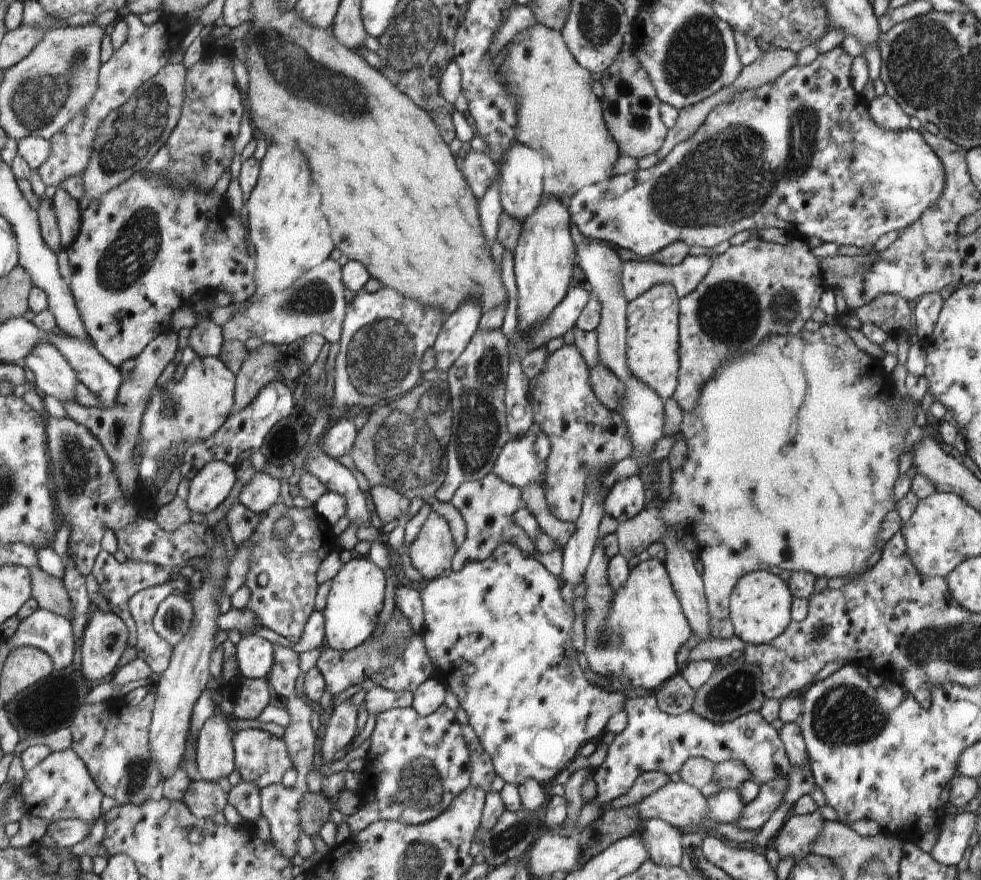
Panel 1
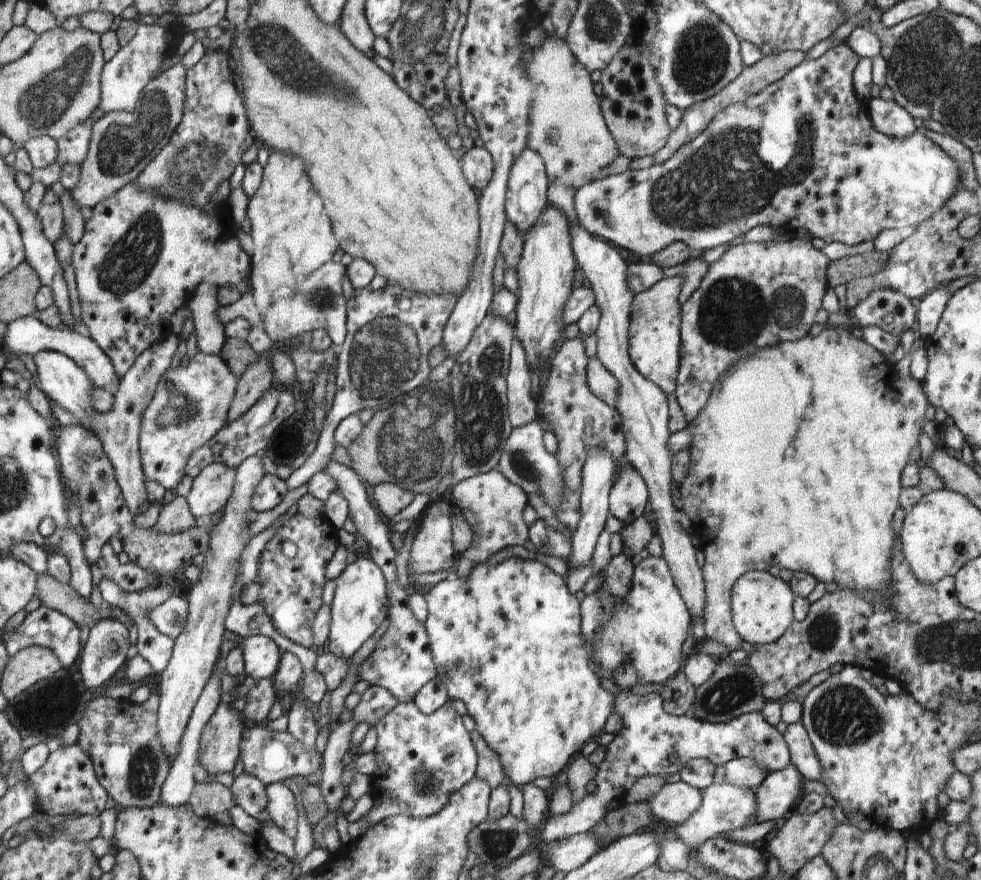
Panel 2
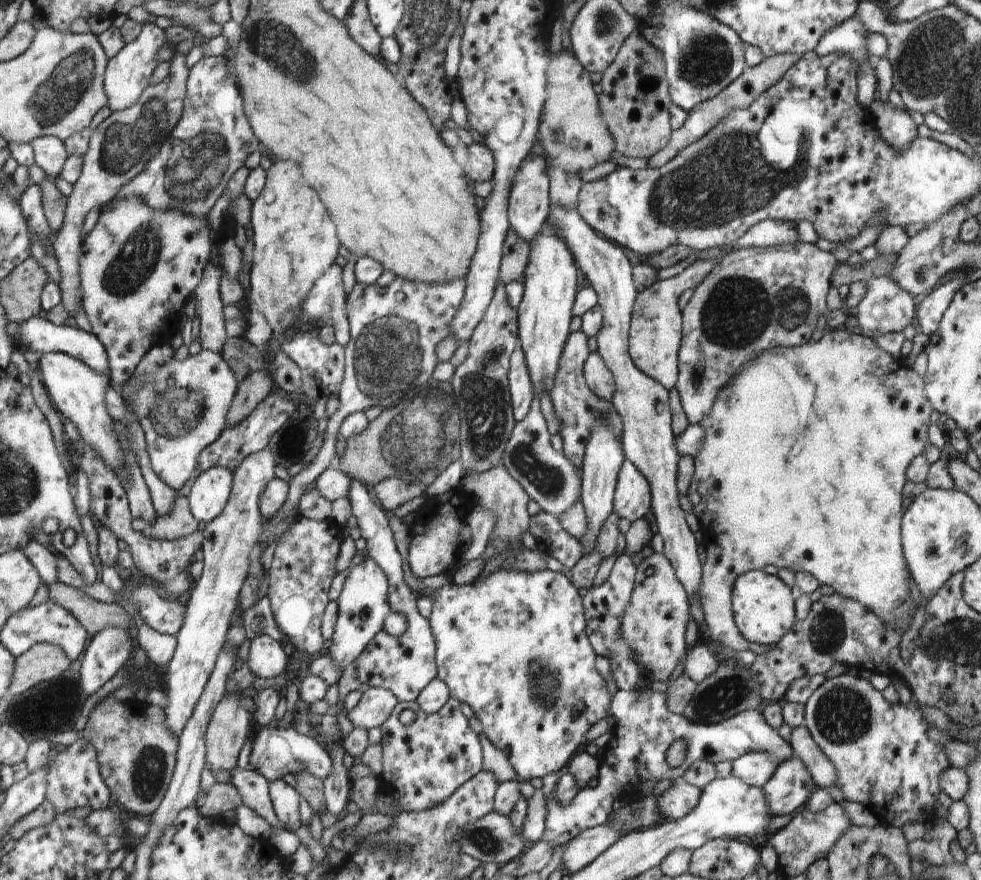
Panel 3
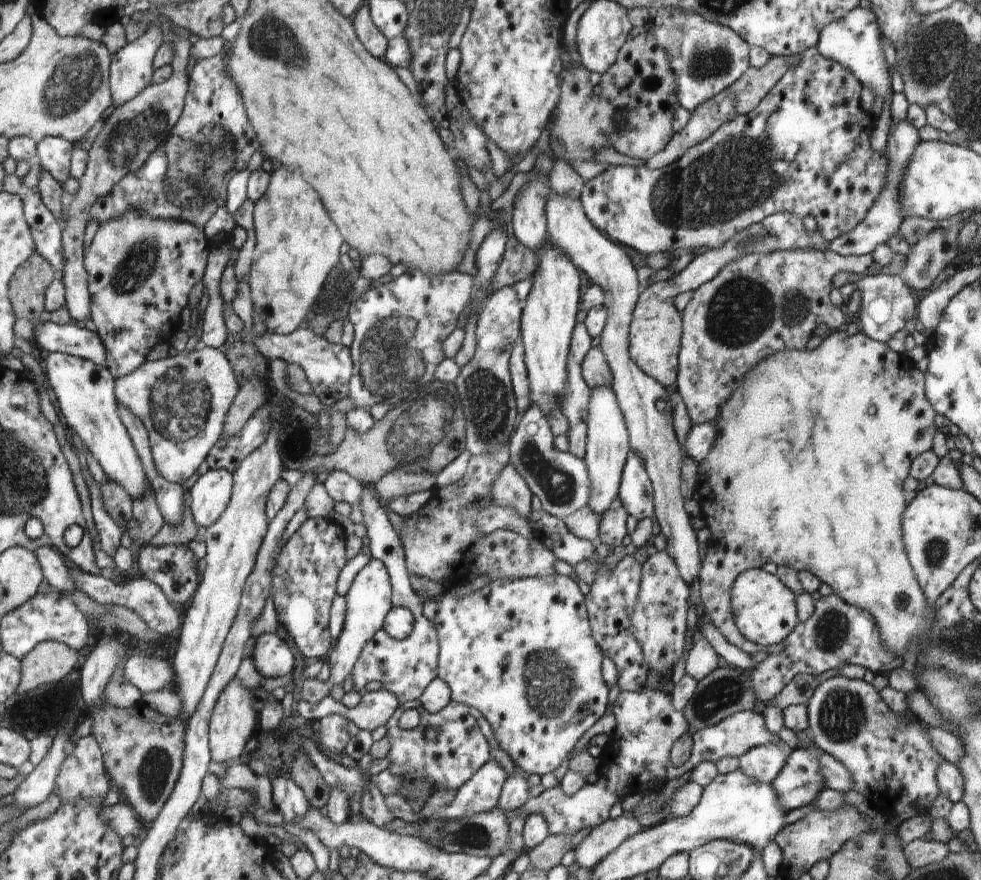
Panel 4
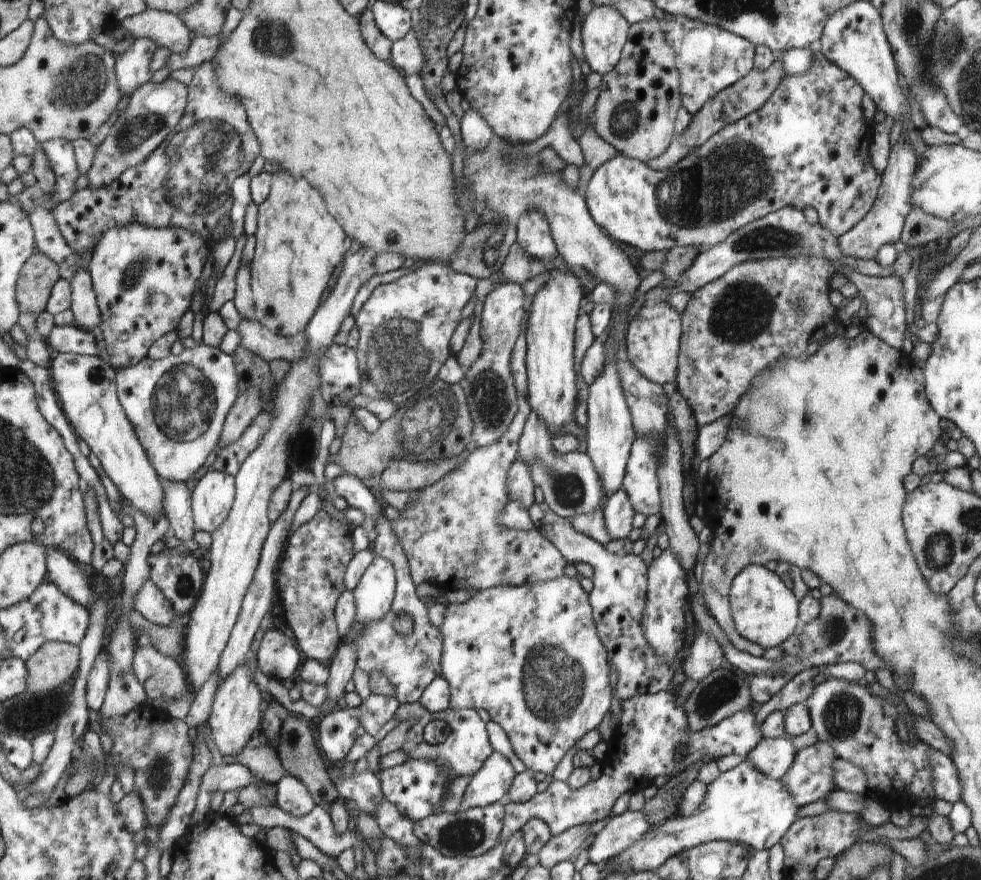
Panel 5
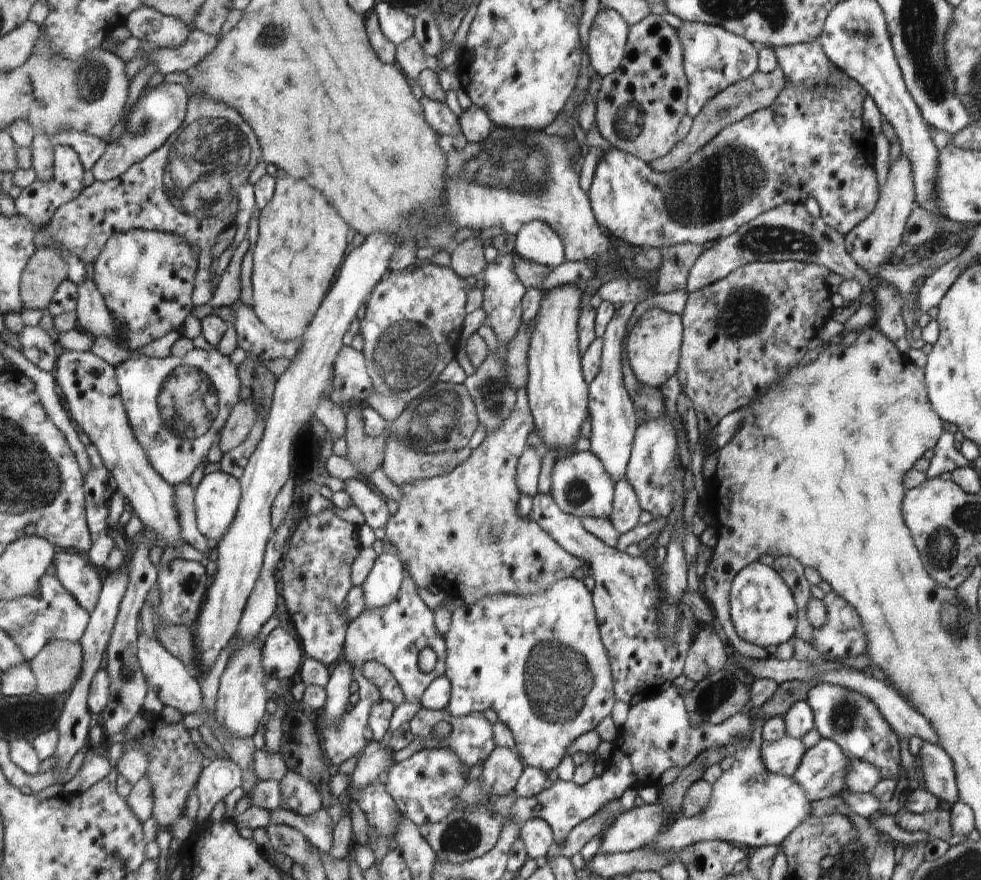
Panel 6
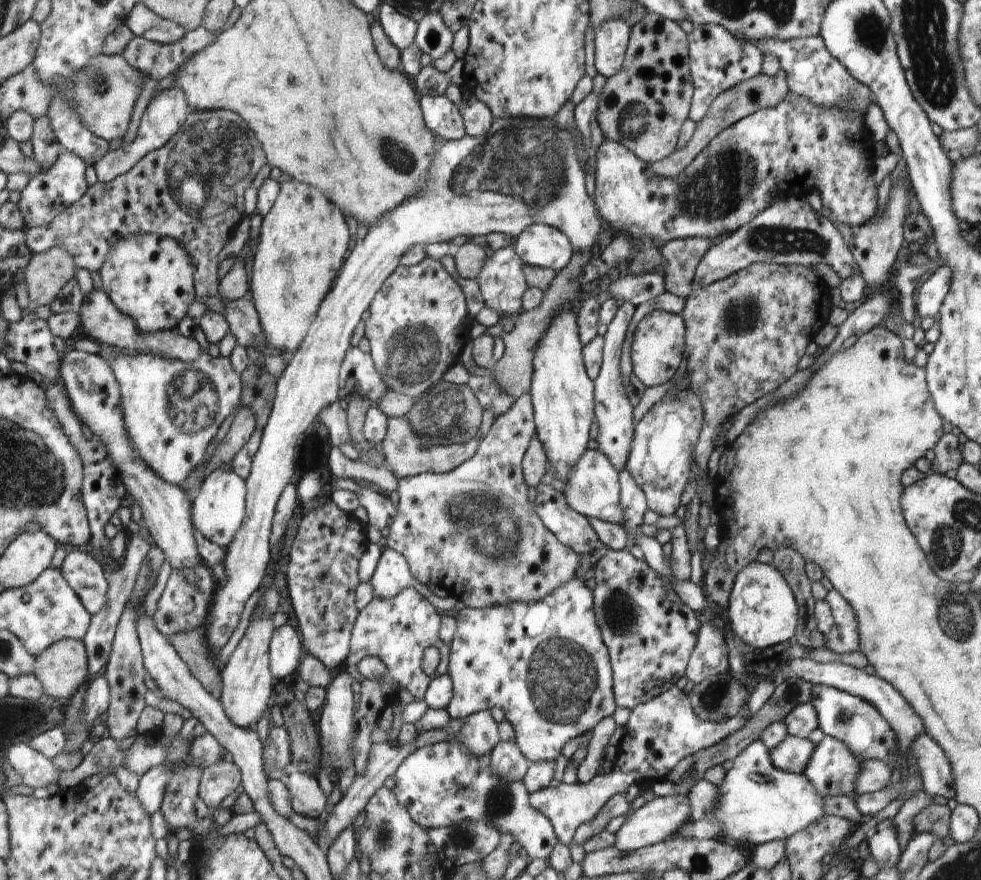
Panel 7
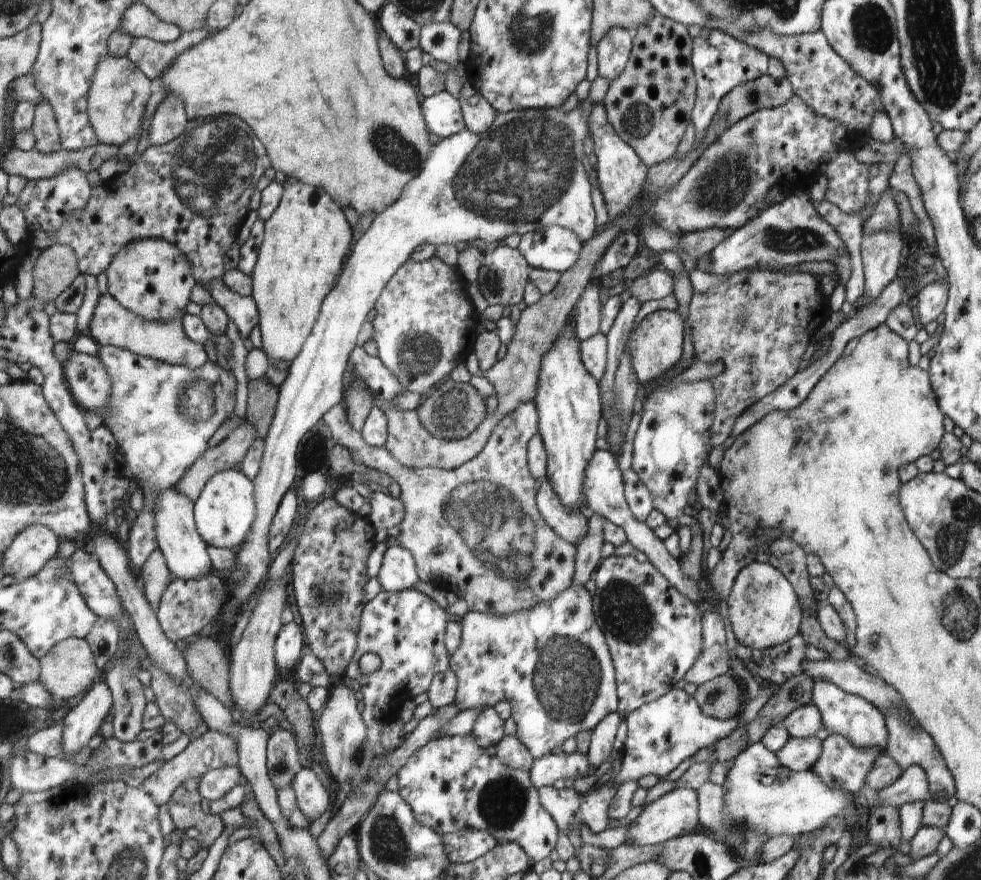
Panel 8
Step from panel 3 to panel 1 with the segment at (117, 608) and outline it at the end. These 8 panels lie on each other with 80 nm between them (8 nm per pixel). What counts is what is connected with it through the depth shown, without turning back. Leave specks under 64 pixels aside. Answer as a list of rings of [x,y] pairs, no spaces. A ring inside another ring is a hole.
[[[40,567],[28,570],[31,574],[32,598],[38,602],[39,608],[70,620],[71,600],[63,587],[63,581],[46,574]]]

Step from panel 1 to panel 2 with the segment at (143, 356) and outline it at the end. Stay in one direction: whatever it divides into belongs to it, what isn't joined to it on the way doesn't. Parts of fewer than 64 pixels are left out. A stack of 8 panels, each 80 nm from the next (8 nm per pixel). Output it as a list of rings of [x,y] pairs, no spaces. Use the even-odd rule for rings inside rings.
[[[170,334],[147,349],[132,366],[130,372],[119,379],[112,408],[105,413],[96,412],[94,425],[91,426],[93,433],[101,440],[103,450],[114,464],[123,497],[135,515],[141,514],[150,506],[139,453],[140,421],[157,387],[163,384],[162,378],[165,372],[170,369],[177,346],[178,337]]]

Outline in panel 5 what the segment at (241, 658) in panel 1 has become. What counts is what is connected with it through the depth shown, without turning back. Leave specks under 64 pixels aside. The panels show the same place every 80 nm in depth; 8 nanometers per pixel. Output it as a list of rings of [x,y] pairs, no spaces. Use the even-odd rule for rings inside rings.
[[[267,630],[258,641],[259,649],[254,655],[260,670],[270,678],[283,683],[293,680],[300,663],[300,652],[294,638],[286,637],[280,630]]]

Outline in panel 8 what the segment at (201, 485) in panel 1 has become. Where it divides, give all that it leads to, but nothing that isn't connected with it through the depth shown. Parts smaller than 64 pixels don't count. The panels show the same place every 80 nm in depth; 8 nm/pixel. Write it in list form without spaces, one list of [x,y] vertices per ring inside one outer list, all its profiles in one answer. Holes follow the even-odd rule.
[[[238,468],[224,469],[207,482],[194,502],[197,530],[208,545],[236,550],[254,522],[256,505],[253,499],[254,483]]]

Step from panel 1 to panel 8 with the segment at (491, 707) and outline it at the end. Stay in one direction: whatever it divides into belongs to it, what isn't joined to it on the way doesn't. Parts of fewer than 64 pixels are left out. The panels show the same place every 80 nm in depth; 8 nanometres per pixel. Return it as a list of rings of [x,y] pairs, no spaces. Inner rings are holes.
[[[570,585],[565,588],[553,601],[543,602],[532,609],[522,612],[508,613],[505,615],[483,613],[480,611],[469,610],[463,615],[461,621],[461,639],[459,647],[450,656],[450,668],[456,675],[457,689],[455,694],[455,705],[460,712],[486,707],[494,707],[498,702],[506,700],[511,702],[511,717],[517,726],[516,736],[524,742],[527,749],[531,752],[534,760],[546,757],[553,752],[554,748],[560,748],[562,743],[570,737],[575,737],[578,733],[591,732],[607,714],[617,712],[619,698],[616,696],[616,680],[614,680],[614,665],[611,654],[605,641],[604,635],[600,630],[594,614],[592,614],[592,596],[586,592],[584,585]]]

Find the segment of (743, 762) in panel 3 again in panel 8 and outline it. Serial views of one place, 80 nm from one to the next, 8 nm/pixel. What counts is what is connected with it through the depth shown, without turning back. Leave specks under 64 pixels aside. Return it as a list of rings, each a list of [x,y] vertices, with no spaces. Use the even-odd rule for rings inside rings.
[[[791,736],[788,742],[774,753],[785,767],[796,772],[804,772],[813,767],[822,751],[822,741],[815,736],[812,738]]]

